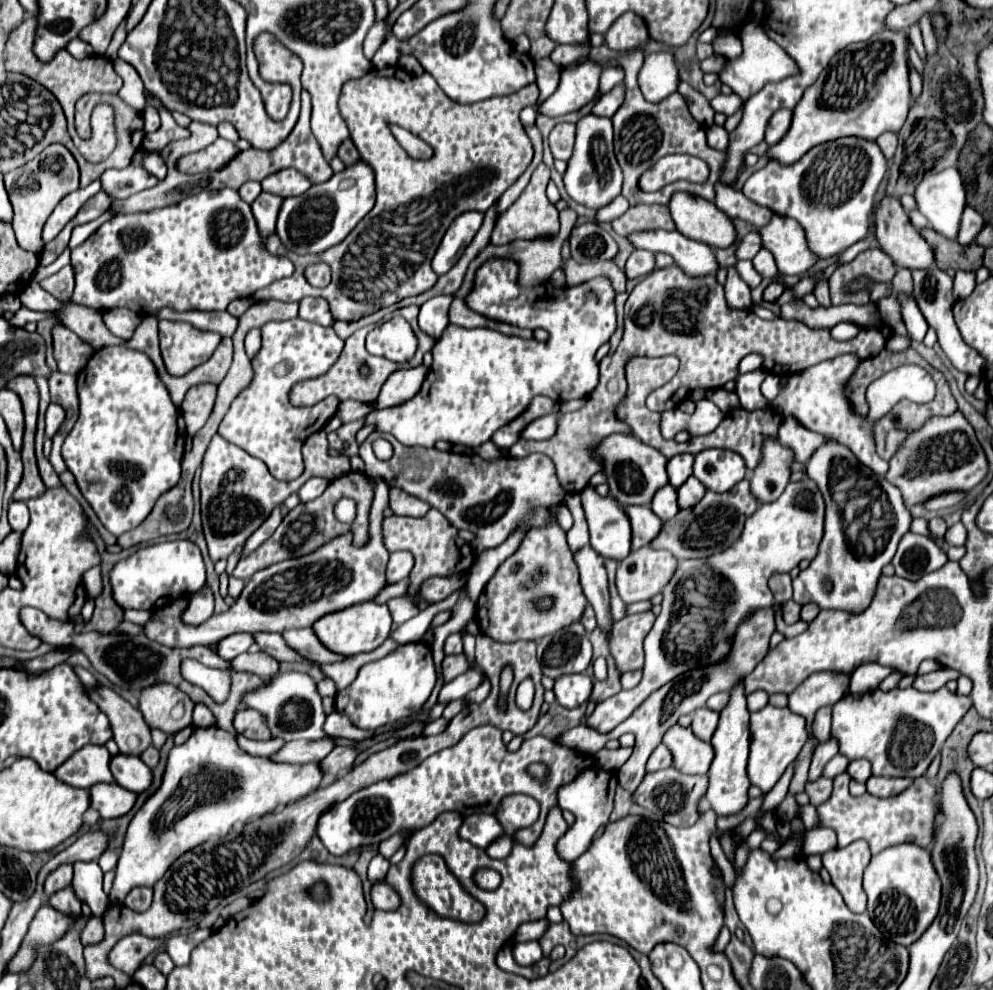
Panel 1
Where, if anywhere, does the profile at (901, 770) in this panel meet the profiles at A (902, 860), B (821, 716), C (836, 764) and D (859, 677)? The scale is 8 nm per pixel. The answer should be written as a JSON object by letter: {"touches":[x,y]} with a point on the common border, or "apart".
{"A":"apart","B":{"touches":[830,721]},"C":{"touches":[844,756]},"D":{"touches":[862,693]}}

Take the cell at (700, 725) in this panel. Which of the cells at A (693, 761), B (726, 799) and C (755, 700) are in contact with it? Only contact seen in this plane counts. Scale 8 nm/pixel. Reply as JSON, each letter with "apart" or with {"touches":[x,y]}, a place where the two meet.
{"A":{"touches":[698,736]},"B":{"touches":[715,727]},"C":"apart"}

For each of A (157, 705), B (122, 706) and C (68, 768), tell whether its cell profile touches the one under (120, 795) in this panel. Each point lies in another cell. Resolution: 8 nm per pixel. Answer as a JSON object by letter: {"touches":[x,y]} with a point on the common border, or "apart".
{"A":"apart","B":"apart","C":{"touches":[101,782]}}

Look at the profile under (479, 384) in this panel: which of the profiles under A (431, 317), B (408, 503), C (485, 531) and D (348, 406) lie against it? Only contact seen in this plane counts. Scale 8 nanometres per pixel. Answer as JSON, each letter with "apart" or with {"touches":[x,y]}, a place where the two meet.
{"A":{"touches":[443,331]},"B":"apart","C":{"touches":[401,442]},"D":{"touches":[367,413]}}

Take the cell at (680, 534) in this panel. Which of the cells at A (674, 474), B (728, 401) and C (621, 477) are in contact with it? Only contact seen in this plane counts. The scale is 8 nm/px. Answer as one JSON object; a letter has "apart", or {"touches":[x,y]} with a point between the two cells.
{"A":"apart","B":"apart","C":"apart"}

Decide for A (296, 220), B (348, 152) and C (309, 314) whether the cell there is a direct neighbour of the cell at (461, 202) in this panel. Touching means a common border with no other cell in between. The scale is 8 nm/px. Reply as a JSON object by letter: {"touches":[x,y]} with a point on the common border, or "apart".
{"A":{"touches":[354,226]},"B":{"touches":[355,147]},"C":{"touches":[325,300]}}

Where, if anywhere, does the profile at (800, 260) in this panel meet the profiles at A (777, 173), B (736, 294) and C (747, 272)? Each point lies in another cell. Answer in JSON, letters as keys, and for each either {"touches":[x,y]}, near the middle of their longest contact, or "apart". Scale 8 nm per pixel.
{"A":{"touches":[802,232]},"B":"apart","C":"apart"}

